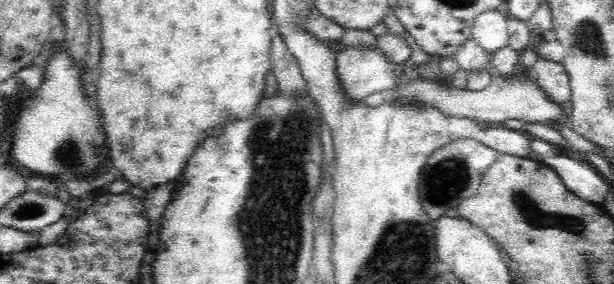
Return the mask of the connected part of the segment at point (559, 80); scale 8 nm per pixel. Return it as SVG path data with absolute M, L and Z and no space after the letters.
M538 59L532 67L537 85L553 103L567 103L571 99L570 79L562 62Z

